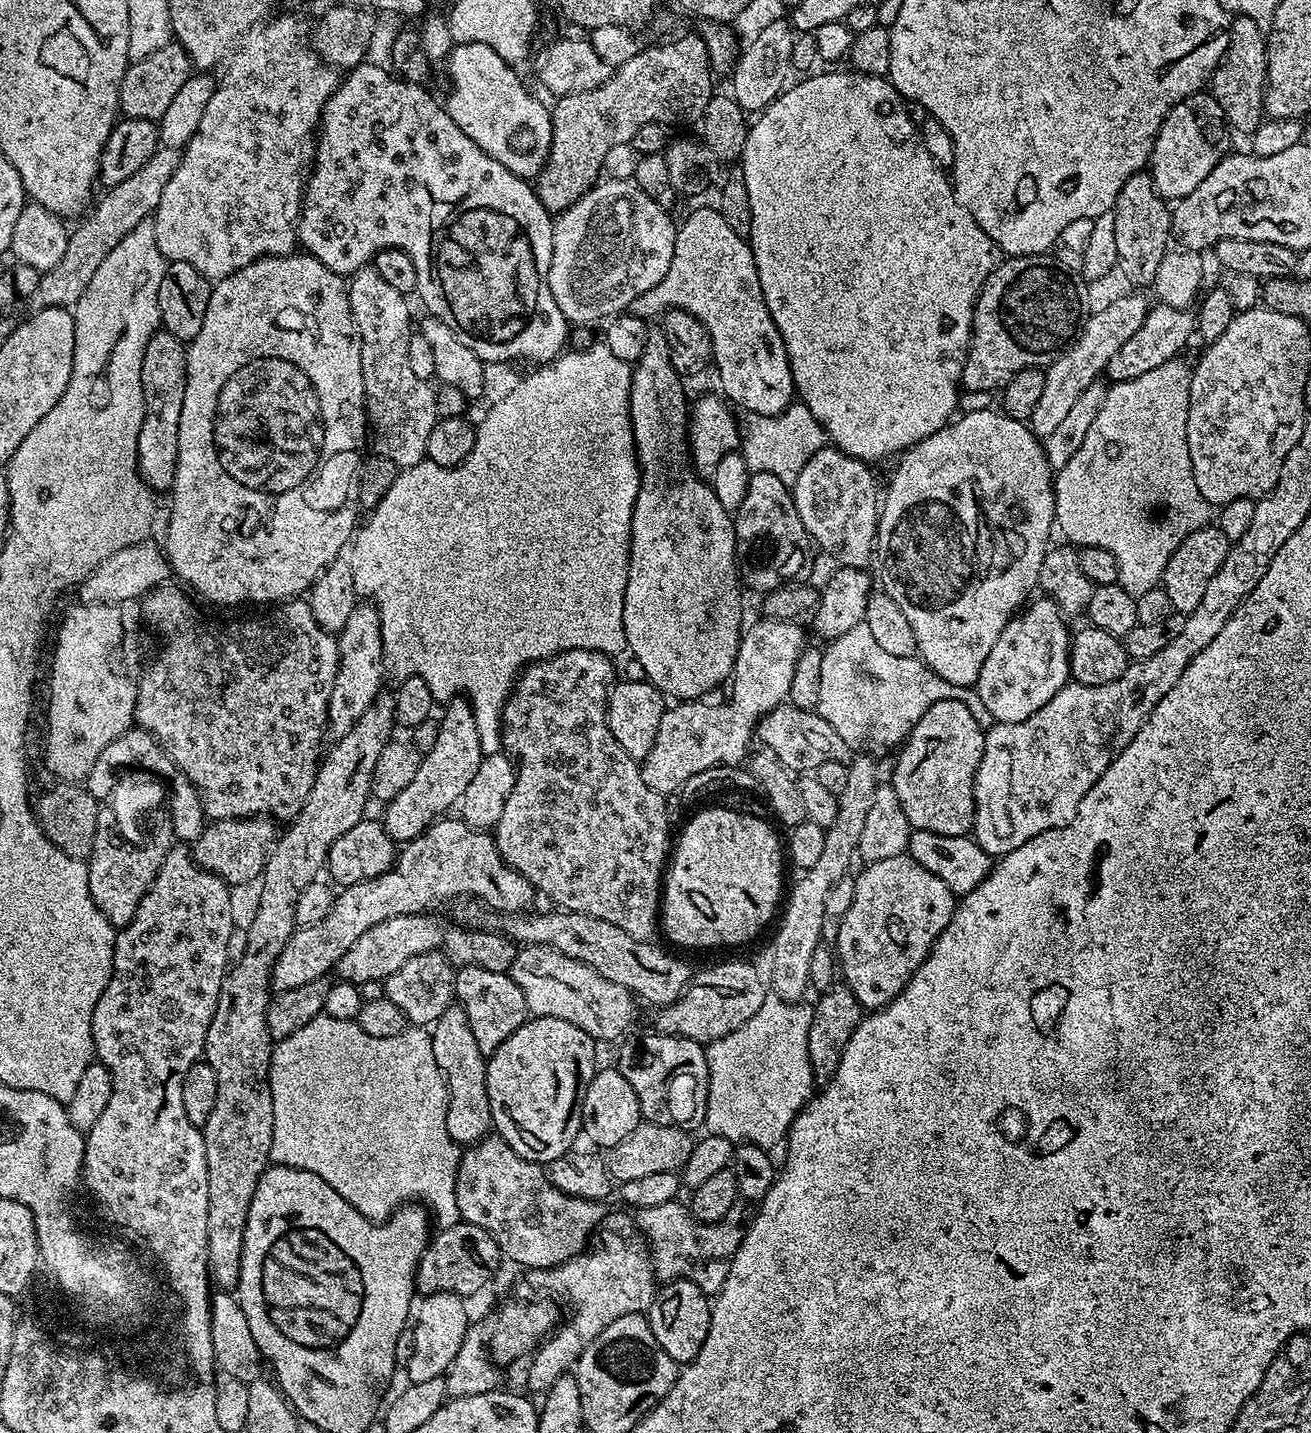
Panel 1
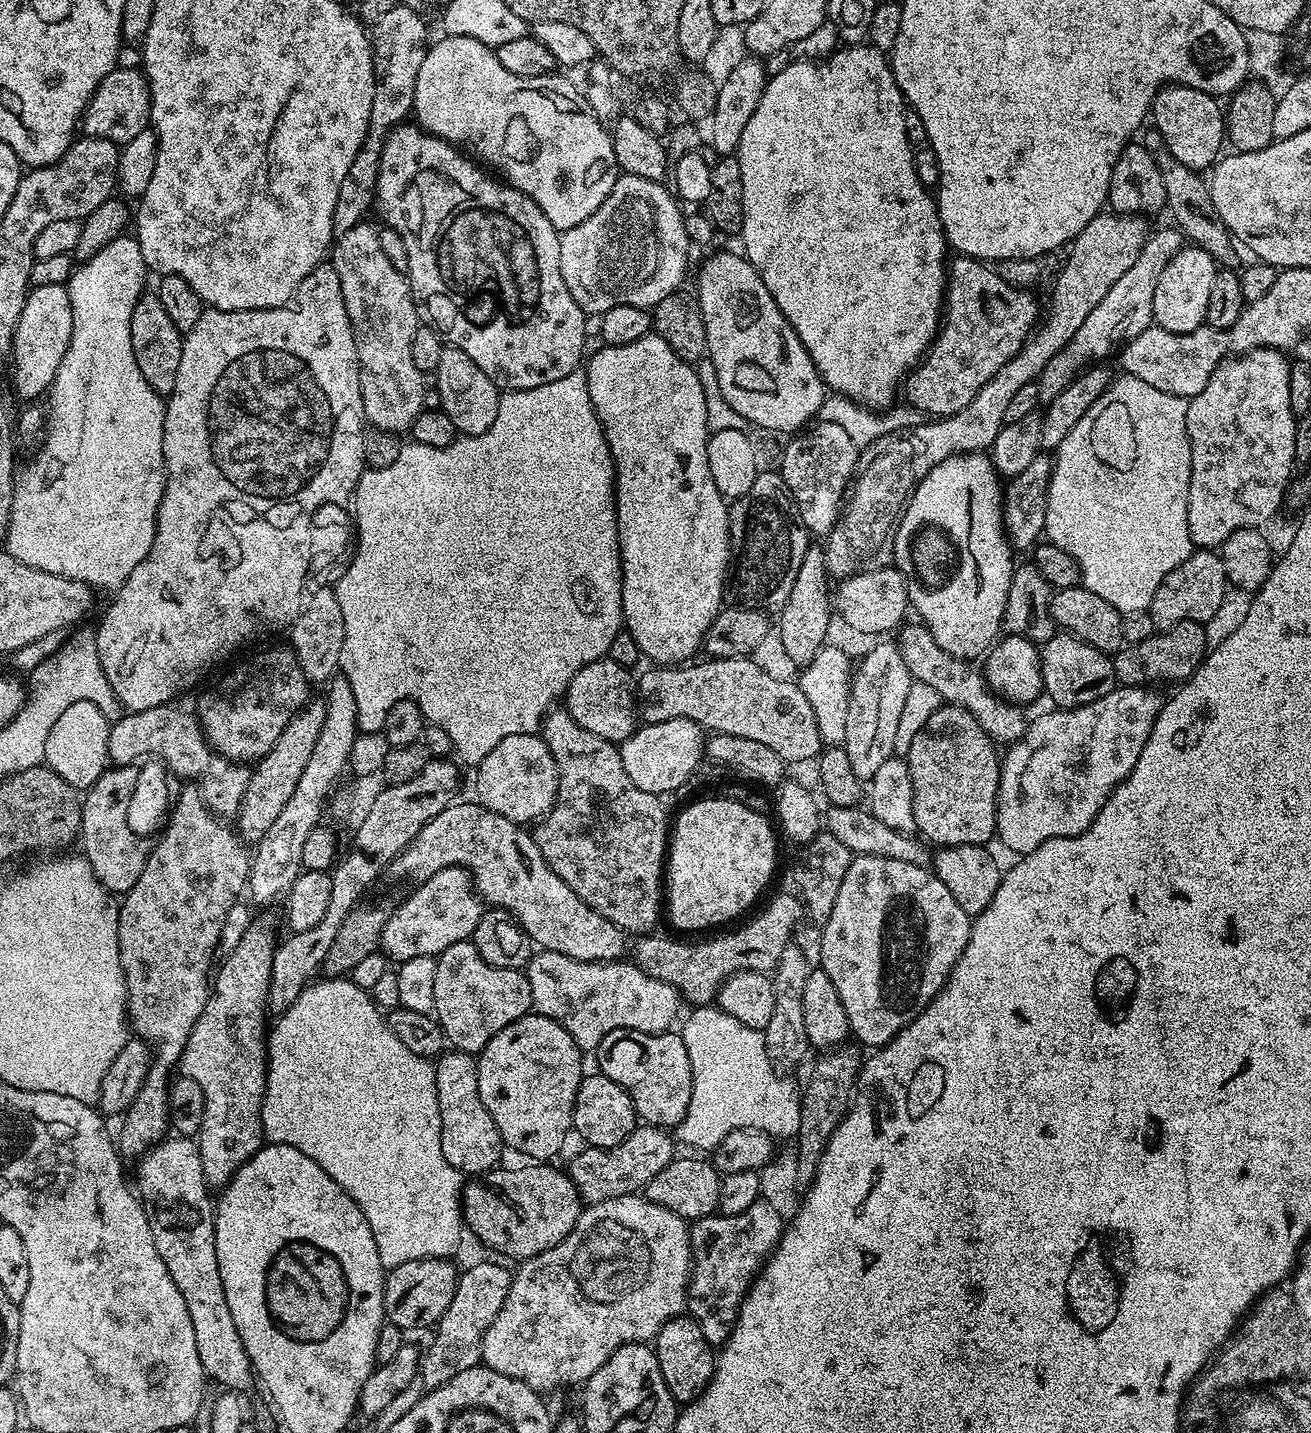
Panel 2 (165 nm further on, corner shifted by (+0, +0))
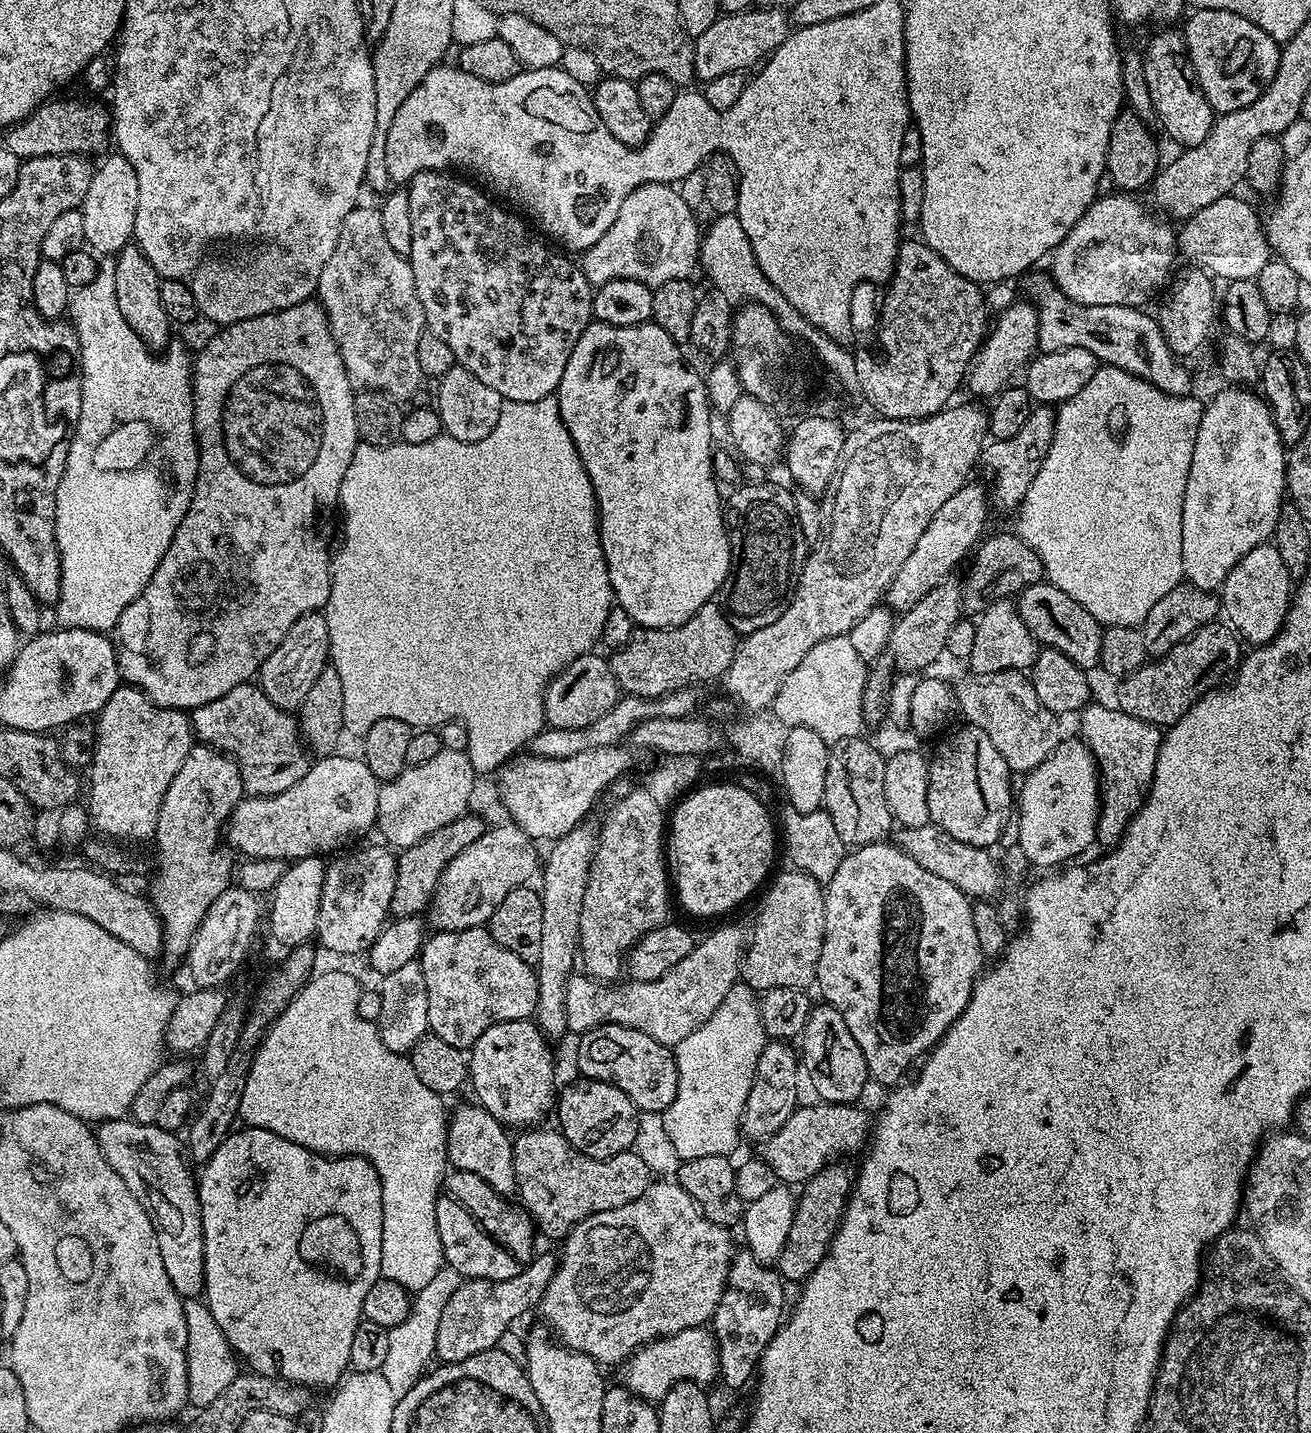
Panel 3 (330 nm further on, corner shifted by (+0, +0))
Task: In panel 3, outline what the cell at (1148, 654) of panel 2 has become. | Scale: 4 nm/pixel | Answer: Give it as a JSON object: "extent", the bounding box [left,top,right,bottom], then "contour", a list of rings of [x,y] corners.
{"extent":[1116,622,1242,726],"contour":[[[1224,622],[1202,626],[1192,636],[1187,636],[1165,656],[1149,659],[1138,670],[1123,677],[1116,688],[1116,700],[1121,712],[1142,722],[1157,726],[1177,724],[1207,692],[1223,685],[1235,673],[1242,659],[1241,641]]]}

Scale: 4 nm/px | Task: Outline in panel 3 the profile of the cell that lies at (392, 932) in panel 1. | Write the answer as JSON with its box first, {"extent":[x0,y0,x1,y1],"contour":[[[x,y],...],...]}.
{"extent":[426,824,537,932],"contour":[[[517,824],[489,827],[470,846],[462,850],[446,866],[442,878],[426,909],[426,920],[435,931],[453,932],[487,925],[489,918],[498,910],[502,898],[510,890],[525,887],[532,875],[537,875],[536,848],[531,836],[526,835]]]}

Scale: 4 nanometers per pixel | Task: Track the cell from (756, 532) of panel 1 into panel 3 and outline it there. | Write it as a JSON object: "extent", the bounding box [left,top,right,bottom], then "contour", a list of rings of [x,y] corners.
{"extent":[722,482,810,634],"contour":[[[772,482],[760,485],[745,483],[743,487],[726,500],[726,527],[732,547],[732,571],[726,581],[722,604],[728,611],[728,622],[737,634],[762,630],[762,626],[770,626],[770,622],[777,620],[788,609],[792,593],[800,581],[800,571],[806,567],[809,559],[810,548],[810,541],[802,534],[802,526],[798,526],[796,498],[791,491],[788,493]]]}

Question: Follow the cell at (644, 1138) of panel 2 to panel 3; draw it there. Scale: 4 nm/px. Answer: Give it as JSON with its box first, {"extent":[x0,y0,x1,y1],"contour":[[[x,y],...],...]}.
{"extent":[512,1126,654,1242],"contour":[[[532,1126],[521,1131],[515,1137],[512,1145],[514,1154],[514,1178],[516,1179],[516,1196],[525,1212],[532,1218],[533,1225],[540,1228],[556,1242],[563,1241],[572,1231],[573,1226],[581,1224],[599,1212],[614,1210],[618,1206],[626,1206],[626,1202],[634,1202],[653,1183],[654,1175],[636,1153],[629,1150],[619,1152],[605,1160],[590,1158],[582,1154],[564,1136],[564,1133],[555,1127]]]}

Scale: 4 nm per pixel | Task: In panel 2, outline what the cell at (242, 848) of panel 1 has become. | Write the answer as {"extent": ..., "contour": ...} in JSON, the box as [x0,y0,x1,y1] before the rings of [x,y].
{"extent":[238,698,327,842],"contour":[[[312,698],[303,708],[286,722],[282,734],[278,734],[278,742],[269,750],[262,759],[255,761],[248,777],[246,794],[242,798],[240,815],[238,817],[238,832],[245,841],[257,842],[266,834],[278,814],[285,809],[286,802],[298,785],[298,780],[302,776],[302,770],[306,767],[306,762],[310,760],[313,753],[314,744],[318,740],[318,734],[322,731],[322,724],[327,716],[327,706],[323,699]]]}

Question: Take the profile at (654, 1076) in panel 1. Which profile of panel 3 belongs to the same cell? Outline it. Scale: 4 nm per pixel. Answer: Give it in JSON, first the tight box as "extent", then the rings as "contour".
{"extent":[576,1024,678,1114],"contour":[[[599,1024],[583,1033],[579,1040],[576,1064],[581,1077],[616,1084],[641,1113],[663,1114],[674,1102],[674,1094],[678,1094],[678,1066],[676,1053],[669,1045],[650,1038],[650,1034],[617,1024]]]}

